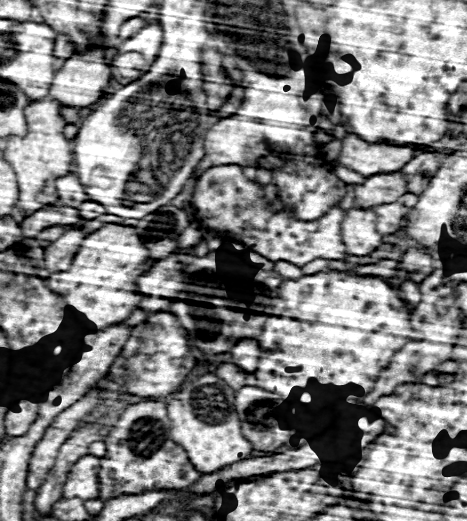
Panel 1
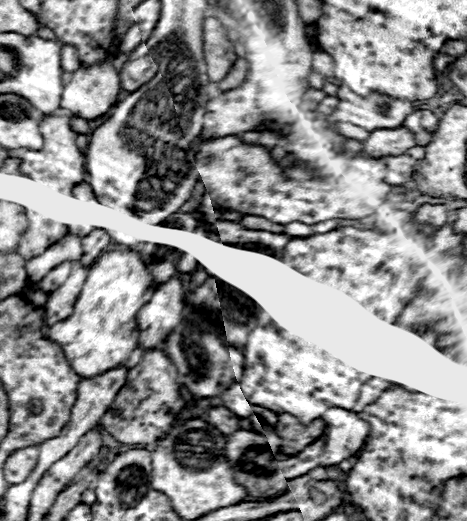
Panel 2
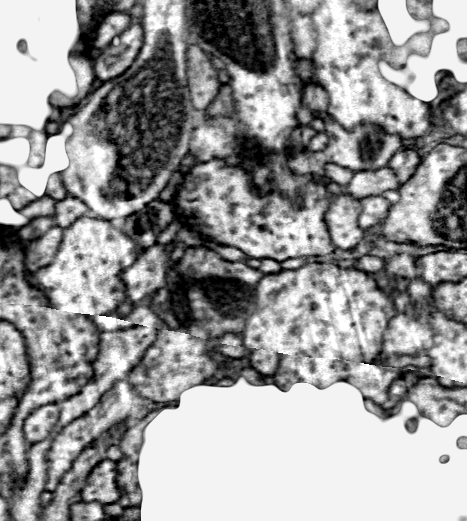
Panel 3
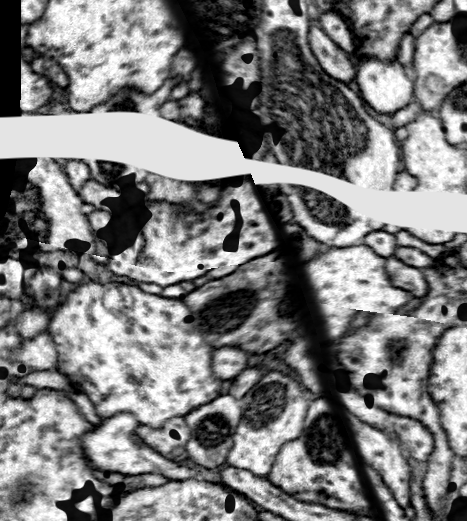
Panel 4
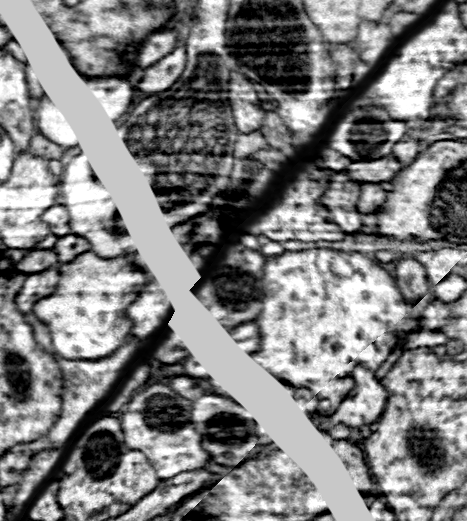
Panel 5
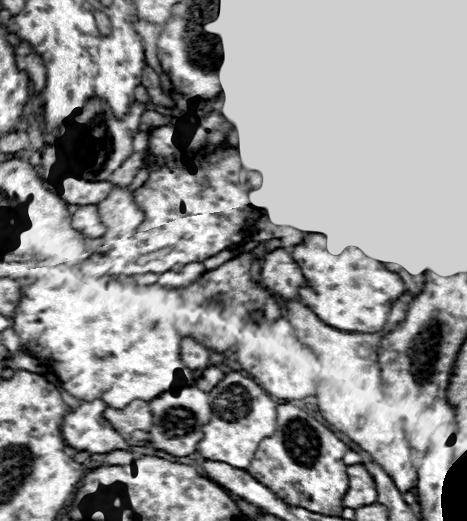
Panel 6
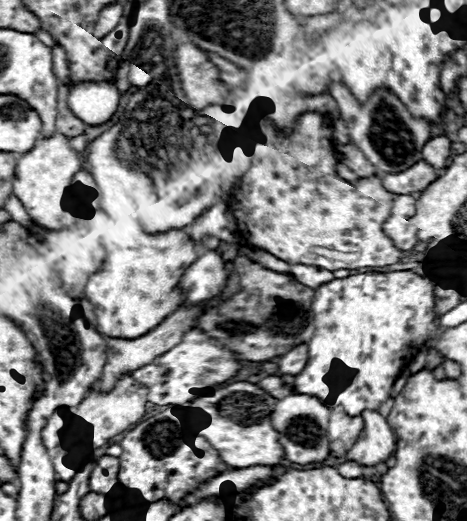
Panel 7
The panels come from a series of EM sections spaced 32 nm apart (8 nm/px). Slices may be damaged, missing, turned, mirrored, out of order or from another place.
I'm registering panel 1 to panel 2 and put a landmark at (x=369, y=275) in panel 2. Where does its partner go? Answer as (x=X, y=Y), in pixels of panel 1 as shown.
(x=359, y=317)

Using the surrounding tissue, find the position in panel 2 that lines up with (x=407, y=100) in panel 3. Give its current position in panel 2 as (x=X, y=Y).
(x=412, y=63)

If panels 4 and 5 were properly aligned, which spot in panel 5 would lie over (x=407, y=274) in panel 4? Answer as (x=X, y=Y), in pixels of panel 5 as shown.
(x=38, y=282)

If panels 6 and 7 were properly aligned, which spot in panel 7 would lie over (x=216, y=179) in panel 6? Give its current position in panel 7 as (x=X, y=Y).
(x=302, y=192)

